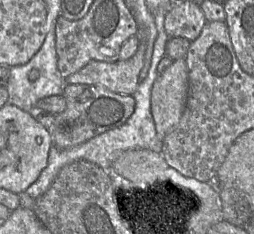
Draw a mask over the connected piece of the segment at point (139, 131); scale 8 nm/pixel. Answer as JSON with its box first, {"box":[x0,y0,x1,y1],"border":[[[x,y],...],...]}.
{"box":[26,31,170,199],"border":[[[165,31],[158,32],[156,41],[154,43],[153,55],[147,76],[138,84],[136,91],[132,95],[135,99],[135,109],[128,120],[120,127],[106,131],[68,150],[61,150],[53,144],[49,152],[47,168],[44,168],[38,179],[28,187],[26,194],[34,199],[38,198],[50,188],[58,173],[64,166],[78,160],[87,160],[98,165],[104,170],[111,172],[112,162],[116,156],[123,151],[146,149],[161,153],[163,141],[157,136],[154,120],[151,113],[151,90],[156,78],[159,76],[157,71],[158,64],[160,60],[166,56],[165,46],[169,38],[170,37]]]}

